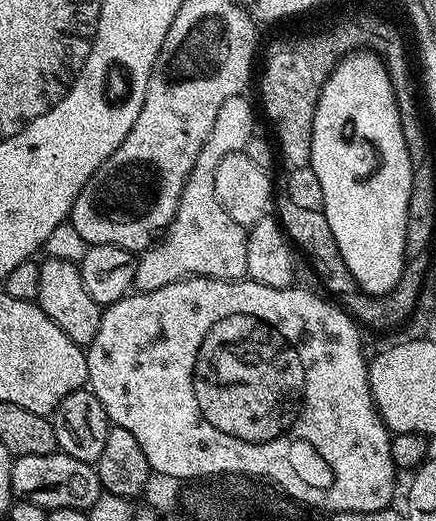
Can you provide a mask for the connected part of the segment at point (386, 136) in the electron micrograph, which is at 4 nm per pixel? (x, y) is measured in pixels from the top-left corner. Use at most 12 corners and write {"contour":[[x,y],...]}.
{"contour":[[347,52],[310,167],[356,286],[401,279],[413,162],[387,65]]}

